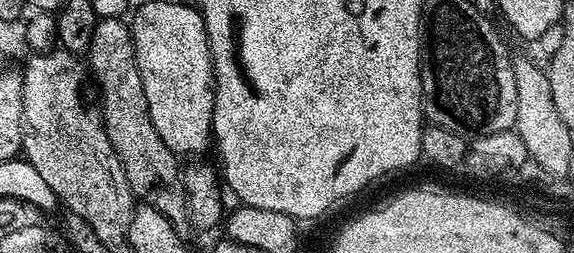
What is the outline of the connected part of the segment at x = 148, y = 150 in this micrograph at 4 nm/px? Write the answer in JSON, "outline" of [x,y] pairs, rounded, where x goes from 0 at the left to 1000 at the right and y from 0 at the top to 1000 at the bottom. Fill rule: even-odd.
{"outline":[[[204,67],[169,75],[164,150],[157,150],[150,209],[150,253],[159,312],[162,300],[174,344],[171,443],[192,545],[192,577],[199,577],[199,609],[206,609],[213,672],[220,672],[220,719],[232,779],[244,806],[260,806],[275,830],[275,846],[294,870],[314,933],[326,937],[338,889],[328,834],[317,648],[296,577],[282,561],[275,514],[268,514],[268,482],[261,482],[261,435],[254,419],[254,356],[247,356],[247,292],[240,292],[228,107]]]}

